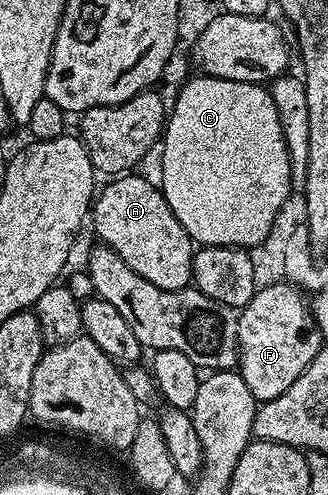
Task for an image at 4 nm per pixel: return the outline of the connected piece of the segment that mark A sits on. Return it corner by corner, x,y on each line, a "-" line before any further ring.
118,177
107,191
99,190
92,203
92,223
94,219
94,231
99,235
105,246
112,248
128,266
152,285
156,285
161,291
181,291
184,287
191,286
194,273
195,244
189,235
183,231
180,221
166,206
166,199
160,193
157,186
149,187
150,183
144,179
126,179
130,177

